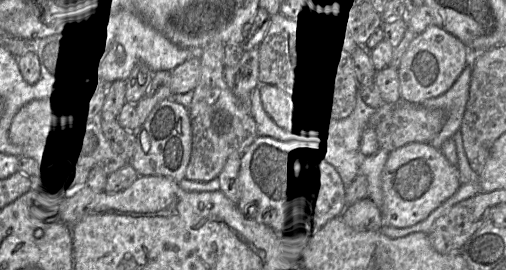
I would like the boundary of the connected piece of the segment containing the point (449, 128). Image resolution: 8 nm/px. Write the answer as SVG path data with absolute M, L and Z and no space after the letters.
M468 64L448 91L420 103L420 105L427 108L441 109L447 114L442 130L430 142L437 149L441 150L443 143L460 130L469 98L471 74L472 66Z

